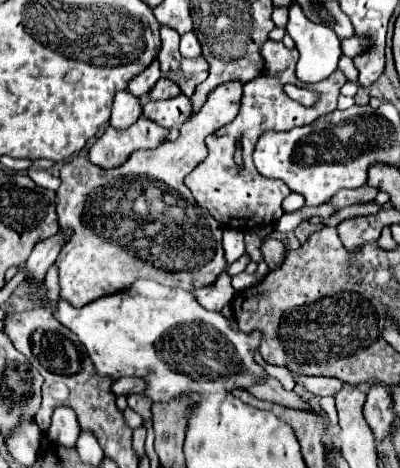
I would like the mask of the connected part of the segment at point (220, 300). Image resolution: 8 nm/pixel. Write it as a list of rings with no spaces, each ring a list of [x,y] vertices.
[[[221,273],[215,285],[193,291],[195,301],[207,311],[221,311],[231,301],[233,295],[235,295],[235,289],[231,289],[231,279],[227,273]]]

